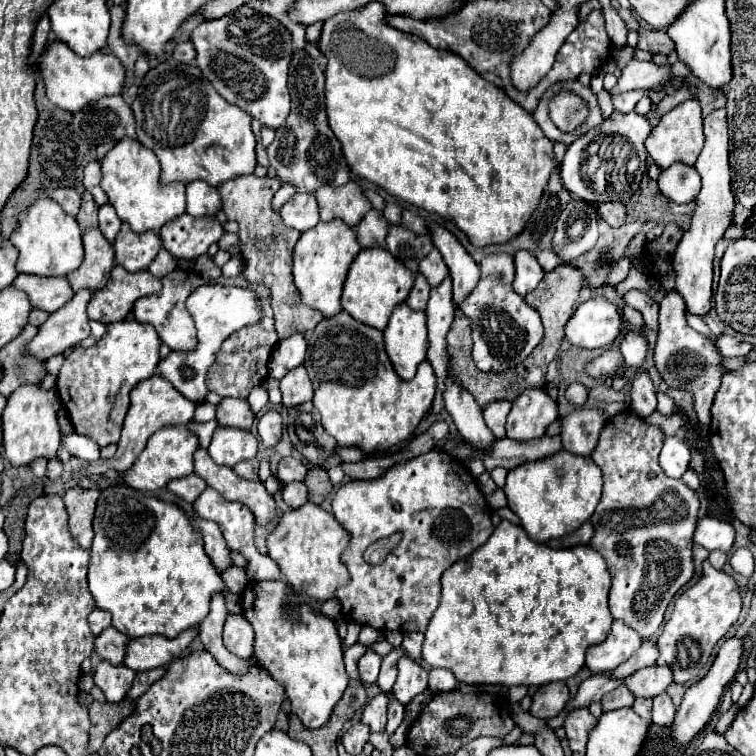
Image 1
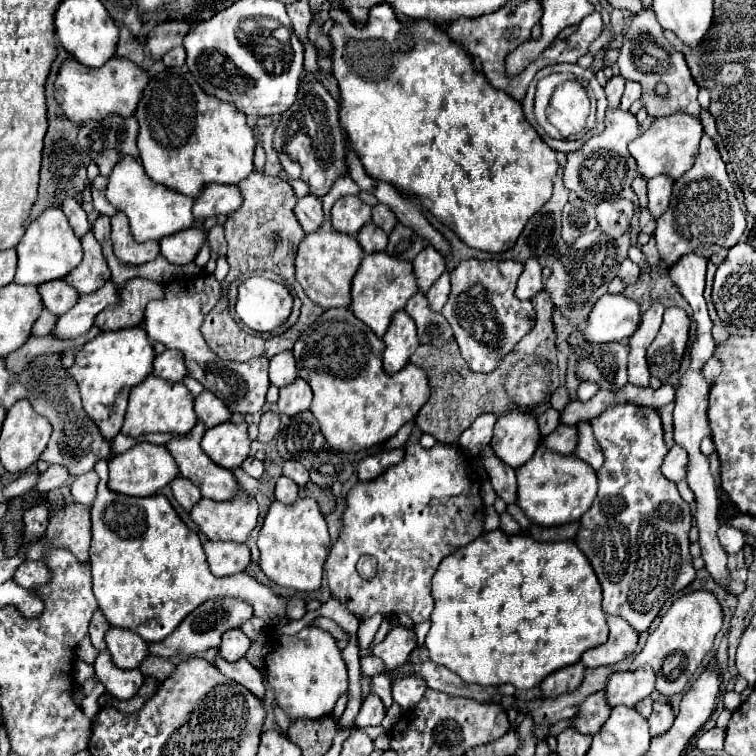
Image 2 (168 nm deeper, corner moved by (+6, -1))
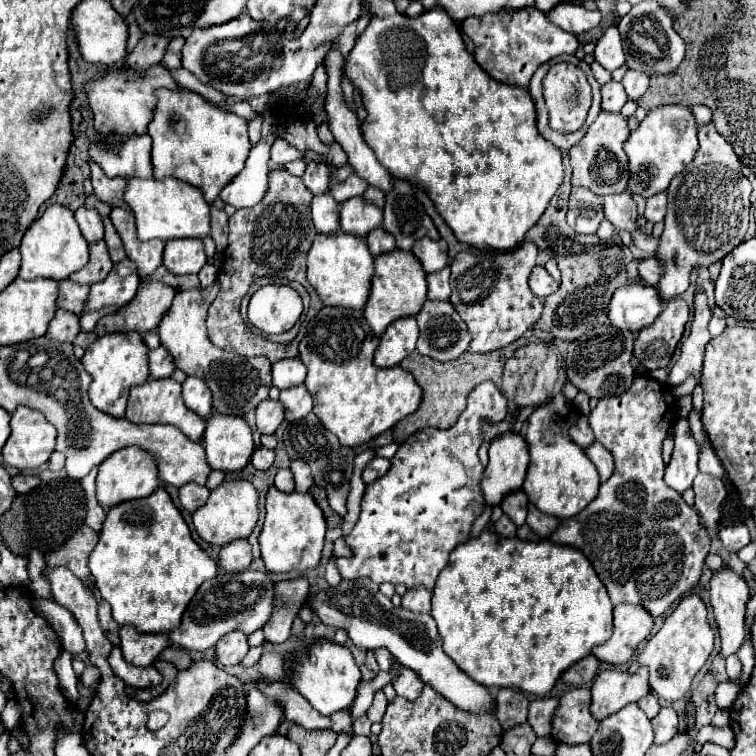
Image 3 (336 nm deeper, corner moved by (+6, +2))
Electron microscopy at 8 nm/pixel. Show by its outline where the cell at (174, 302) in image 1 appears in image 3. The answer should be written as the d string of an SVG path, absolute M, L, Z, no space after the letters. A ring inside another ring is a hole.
M217 281L209 287L177 291L171 309L163 315L157 327L157 333L161 337L161 345L165 345L171 351L177 369L185 371L191 377L199 377L207 383L207 387L213 393L215 411L241 417L247 411L257 409L257 405L267 399L267 393L271 389L271 363L263 357L233 357L233 353L227 353L209 341L203 323L217 291Z

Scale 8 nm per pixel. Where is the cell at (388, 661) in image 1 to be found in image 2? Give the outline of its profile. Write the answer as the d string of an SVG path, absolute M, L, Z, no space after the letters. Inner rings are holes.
M395 624L381 644L371 646L371 654L379 656L387 664L387 670L391 670L405 664L415 648L417 648L415 630Z

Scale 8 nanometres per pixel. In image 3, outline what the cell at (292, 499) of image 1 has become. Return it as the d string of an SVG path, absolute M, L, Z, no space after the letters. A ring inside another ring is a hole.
M281 469L281 471L277 471L277 475L275 475L275 487L277 487L279 491L283 491L283 493L291 493L291 491L295 491L293 475L291 475L289 469Z

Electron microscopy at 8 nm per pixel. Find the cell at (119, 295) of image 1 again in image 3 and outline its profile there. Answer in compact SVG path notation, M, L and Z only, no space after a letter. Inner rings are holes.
M161 281L141 283L137 295L129 305L97 321L95 333L101 337L105 333L117 331L137 331L137 333L151 331L159 325L159 319L165 315L165 311L169 311L173 297L175 289Z

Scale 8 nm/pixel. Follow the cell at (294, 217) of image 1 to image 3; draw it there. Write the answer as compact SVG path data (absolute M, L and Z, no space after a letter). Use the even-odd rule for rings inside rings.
M315 195L311 201L311 219L319 233L339 231L339 203L329 195Z

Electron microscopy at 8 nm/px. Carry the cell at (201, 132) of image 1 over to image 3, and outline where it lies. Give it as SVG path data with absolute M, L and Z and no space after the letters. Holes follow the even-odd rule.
M183 87L157 89L155 97L157 105L147 129L153 139L153 177L175 177L179 181L191 183L203 191L207 203L213 203L219 197L219 191L245 167L251 151L247 121L215 107L199 93Z

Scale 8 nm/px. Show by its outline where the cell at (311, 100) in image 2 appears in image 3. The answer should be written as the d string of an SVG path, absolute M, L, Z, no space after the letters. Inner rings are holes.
M309 161L307 169L301 177L301 181L307 185L309 191L313 191L313 195L321 195L327 193L327 185L329 185L329 165L327 163L317 163L317 161Z

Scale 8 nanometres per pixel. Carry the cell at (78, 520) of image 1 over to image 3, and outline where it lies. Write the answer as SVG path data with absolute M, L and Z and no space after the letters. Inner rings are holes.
M83 525L75 531L71 539L67 539L57 551L51 551L45 555L45 563L63 563L65 567L71 567L71 571L81 579L89 579L89 553L93 551L97 543L97 531L93 531L89 525Z

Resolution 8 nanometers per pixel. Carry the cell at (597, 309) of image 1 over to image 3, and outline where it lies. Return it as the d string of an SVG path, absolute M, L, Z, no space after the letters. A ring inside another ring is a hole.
M629 283L619 287L609 303L609 321L617 329L639 333L649 327L663 311L655 287L643 283Z

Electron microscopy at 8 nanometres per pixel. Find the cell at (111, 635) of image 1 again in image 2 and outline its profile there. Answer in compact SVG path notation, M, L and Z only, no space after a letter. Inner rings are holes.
M109 628L107 636L107 648L111 650L113 662L119 668L137 668L139 662L149 656L149 642L139 638L139 634L131 632L131 630L123 630L123 628Z

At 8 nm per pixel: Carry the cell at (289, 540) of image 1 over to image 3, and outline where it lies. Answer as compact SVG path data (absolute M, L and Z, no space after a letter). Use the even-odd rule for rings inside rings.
M275 487L267 491L267 517L263 529L259 533L261 559L269 573L291 573L291 571L307 571L317 569L321 565L321 551L325 541L327 523L323 511L313 501L309 493L281 493Z

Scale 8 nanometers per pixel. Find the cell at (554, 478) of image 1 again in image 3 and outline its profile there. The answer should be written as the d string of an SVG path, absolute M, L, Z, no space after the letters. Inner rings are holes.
M559 393L551 399L551 403L533 411L525 435L529 443L531 463L521 489L527 493L529 503L539 507L539 511L555 515L559 519L567 519L583 511L597 497L597 489L601 483L599 473L595 471L595 465L587 459L585 451L569 439L569 427L577 417L579 415L573 405L569 405Z

